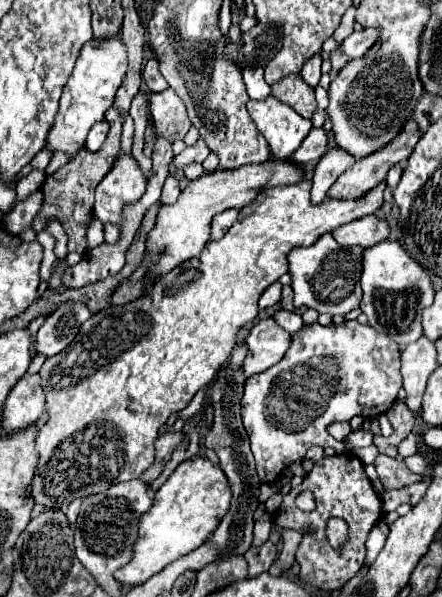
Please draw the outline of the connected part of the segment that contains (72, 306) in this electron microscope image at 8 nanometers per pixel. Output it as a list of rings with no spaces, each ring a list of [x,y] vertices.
[[[62,302],[40,326],[36,334],[36,352],[44,356],[60,354],[80,332],[80,326],[92,318],[86,302]]]

